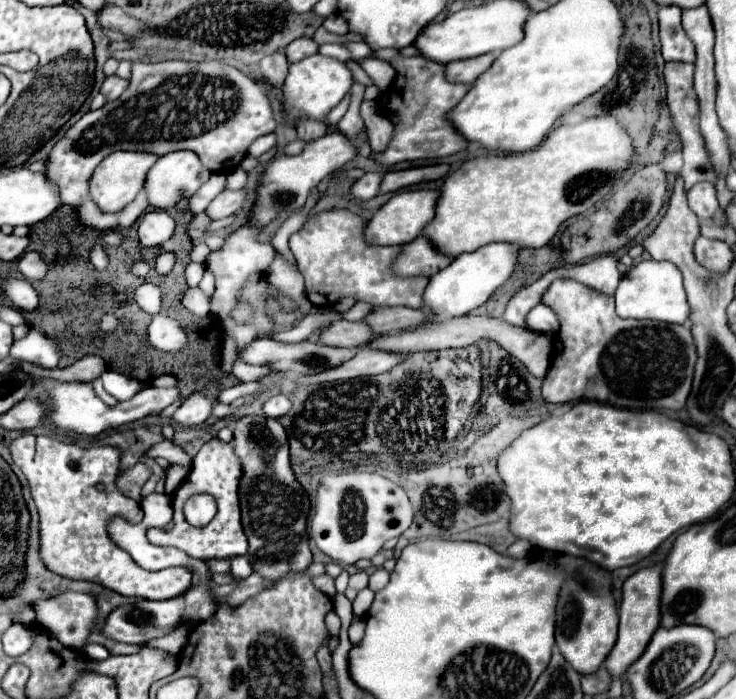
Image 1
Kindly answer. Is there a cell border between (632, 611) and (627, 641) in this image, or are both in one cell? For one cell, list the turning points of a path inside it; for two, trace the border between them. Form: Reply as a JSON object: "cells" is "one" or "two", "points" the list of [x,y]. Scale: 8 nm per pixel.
{"cells":"one","points":[[625,617]]}

